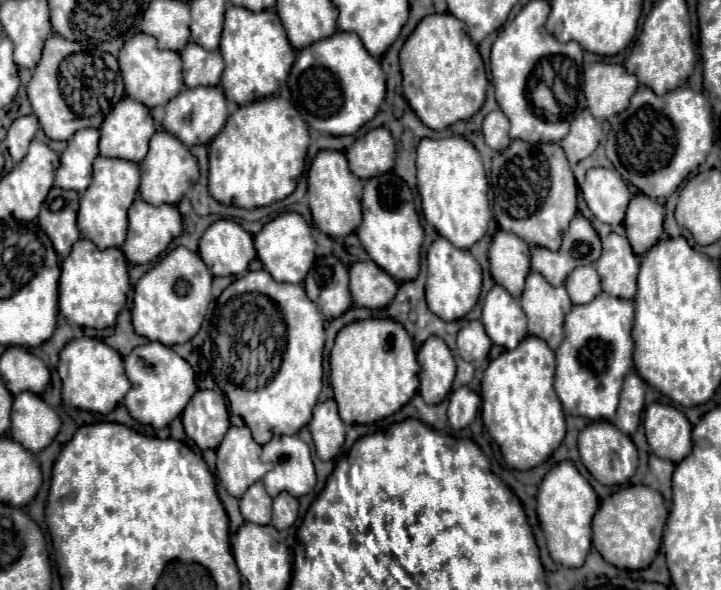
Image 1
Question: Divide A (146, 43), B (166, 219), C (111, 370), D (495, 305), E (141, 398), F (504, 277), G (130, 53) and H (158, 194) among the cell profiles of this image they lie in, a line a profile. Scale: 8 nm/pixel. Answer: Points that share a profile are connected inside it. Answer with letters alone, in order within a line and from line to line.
A G
B
C
D
E
F
H

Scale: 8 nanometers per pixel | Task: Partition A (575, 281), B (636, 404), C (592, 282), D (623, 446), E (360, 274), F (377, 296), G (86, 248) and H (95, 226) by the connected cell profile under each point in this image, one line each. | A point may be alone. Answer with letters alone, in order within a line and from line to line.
A C
B
D
E F
G
H

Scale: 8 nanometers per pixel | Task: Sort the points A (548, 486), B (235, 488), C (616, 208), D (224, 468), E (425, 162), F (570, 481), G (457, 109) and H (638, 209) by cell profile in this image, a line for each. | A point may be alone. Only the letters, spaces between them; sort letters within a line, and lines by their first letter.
A F
B D
C
E
G
H

